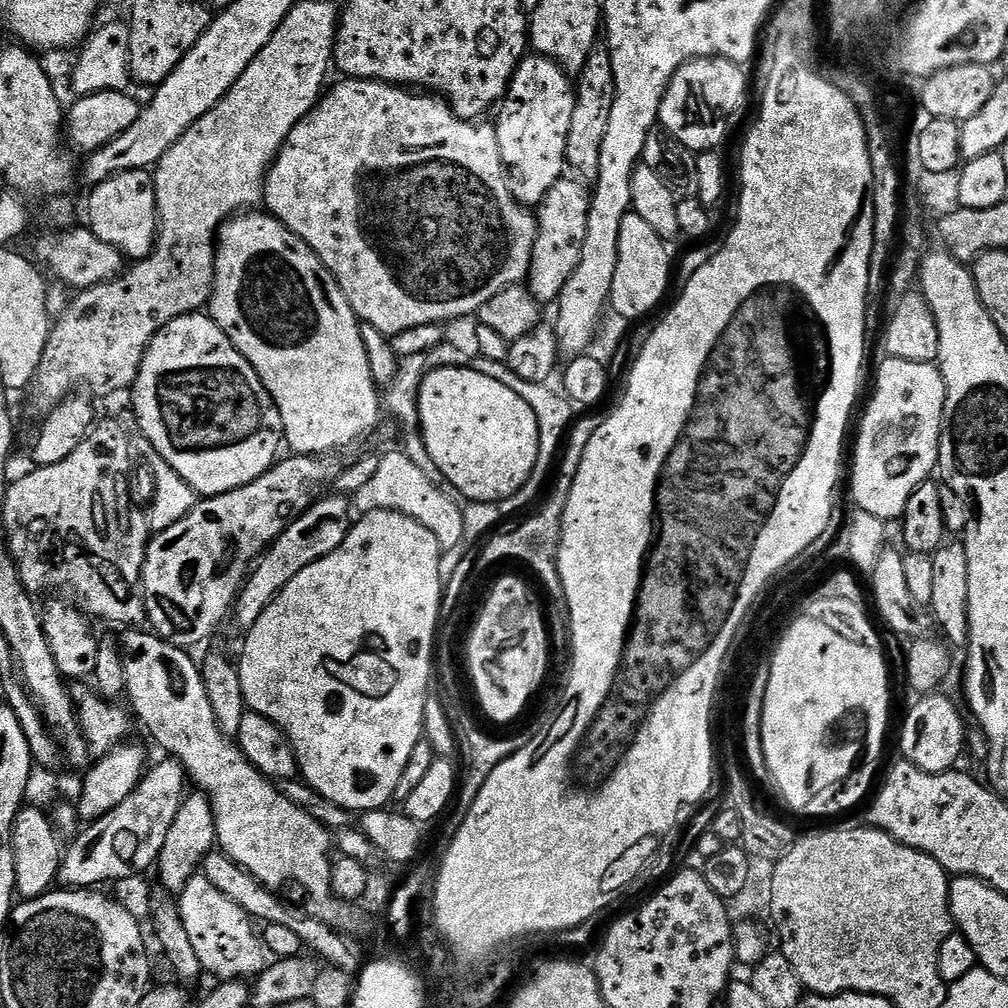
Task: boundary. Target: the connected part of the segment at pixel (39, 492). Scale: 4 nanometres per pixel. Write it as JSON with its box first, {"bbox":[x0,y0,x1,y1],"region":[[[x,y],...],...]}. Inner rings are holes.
{"bbox":[4,420,150,626],"region":[[[108,420],[105,424],[97,423],[89,432],[87,438],[62,462],[45,464],[33,467],[33,472],[28,472],[25,476],[20,476],[8,488],[8,493],[4,496],[4,532],[8,535],[6,547],[12,556],[12,561],[16,564],[16,569],[20,575],[20,580],[24,584],[25,590],[33,594],[39,592],[52,592],[48,594],[68,594],[64,592],[72,591],[71,599],[89,617],[97,616],[100,620],[109,620],[112,624],[128,624],[124,626],[136,626],[139,620],[145,619],[144,611],[144,551],[148,548],[150,539],[150,529],[147,515],[143,511],[132,508],[132,496],[128,493],[128,471],[132,468],[132,452],[128,449],[128,436],[124,433],[124,428],[114,421]]]}

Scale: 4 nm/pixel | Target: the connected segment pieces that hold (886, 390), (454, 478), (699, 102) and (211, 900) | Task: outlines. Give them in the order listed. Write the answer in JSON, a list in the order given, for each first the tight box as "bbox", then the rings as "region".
[{"bbox":[852,358,946,522],"region":[[[884,358],[876,372],[876,393],[864,412],[856,461],[852,464],[855,507],[885,522],[899,521],[910,494],[937,471],[946,386],[935,363]]]},{"bbox":[415,366,538,504],"region":[[[471,366],[436,368],[423,373],[415,406],[424,445],[430,450],[430,458],[434,458],[434,466],[446,474],[465,501],[494,504],[522,490],[538,462],[538,418],[534,418],[534,410],[530,410],[529,404],[514,394],[510,386],[502,386],[502,382],[486,378],[486,374],[478,374]]]},{"bbox":[659,58,748,154],"region":[[[705,58],[690,60],[672,76],[660,107],[659,127],[674,134],[682,146],[697,154],[719,149],[732,128],[732,119],[748,100],[745,69],[732,60]]]},{"bbox":[177,872,266,982],"region":[[[199,872],[192,876],[190,882],[179,893],[177,905],[178,909],[180,909],[184,929],[186,929],[192,948],[205,973],[209,974],[210,972],[216,976],[215,979],[223,982],[226,980],[252,978],[264,971],[266,967],[266,959],[264,960],[266,952],[257,929],[255,932],[252,926],[254,925],[253,919],[240,905],[222,894],[203,873]]]}]

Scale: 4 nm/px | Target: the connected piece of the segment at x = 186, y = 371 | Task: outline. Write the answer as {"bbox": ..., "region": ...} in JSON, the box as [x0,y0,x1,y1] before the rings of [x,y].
{"bbox":[131,311,285,497],"region":[[[203,311],[174,318],[174,322],[156,332],[142,358],[138,378],[131,386],[131,396],[140,432],[148,439],[151,451],[161,456],[195,490],[197,497],[238,490],[262,478],[281,455],[280,444],[282,448],[285,439],[278,406],[274,406],[254,366],[242,358],[229,336]]]}

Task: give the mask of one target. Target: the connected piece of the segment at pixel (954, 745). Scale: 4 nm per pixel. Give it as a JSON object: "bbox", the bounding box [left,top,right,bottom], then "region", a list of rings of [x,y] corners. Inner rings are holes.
{"bbox":[900,694,966,774],"region":[[[924,694],[919,697],[920,700],[917,702],[916,705],[913,706],[912,709],[908,712],[908,717],[904,720],[904,729],[900,732],[900,748],[902,751],[904,751],[903,759],[907,761],[907,763],[913,764],[914,766],[918,766],[918,770],[922,770],[923,772],[929,772],[930,774],[942,774],[943,772],[950,772],[953,771],[957,767],[956,764],[960,760],[960,755],[963,754],[963,752],[966,752],[966,731],[964,732],[964,716],[965,713],[962,711],[960,713],[960,708],[958,705],[955,704],[954,701],[951,700],[948,696],[940,696],[944,694]]]}

